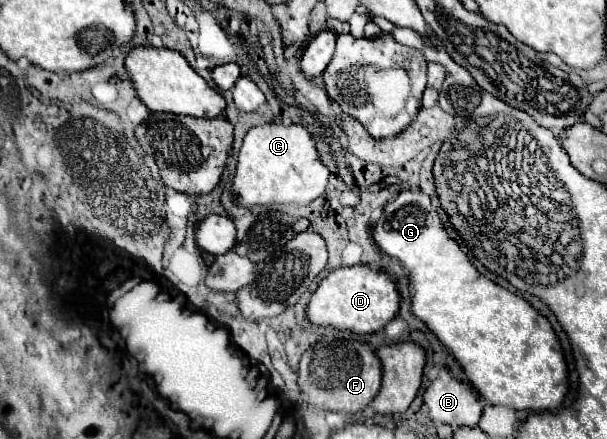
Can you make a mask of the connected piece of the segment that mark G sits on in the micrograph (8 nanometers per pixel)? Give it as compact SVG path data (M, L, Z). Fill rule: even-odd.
M416 191L416 195L398 193L390 203L386 203L378 223L372 225L372 237L382 253L396 257L404 265L412 285L414 317L424 321L436 339L452 353L480 397L488 399L492 405L504 405L516 411L556 409L562 403L568 391L566 359L550 323L522 297L492 283L476 271L456 241L444 233L444 227L438 219L438 213L432 209L428 195L420 191Z

